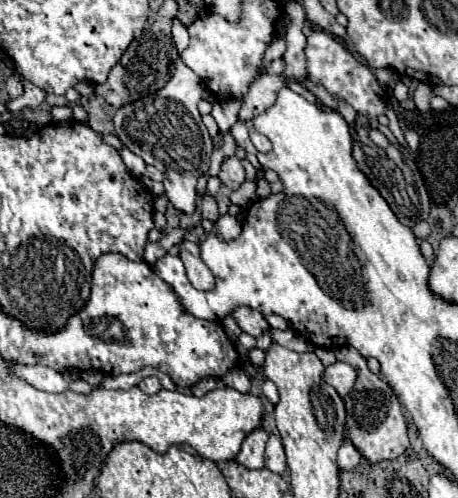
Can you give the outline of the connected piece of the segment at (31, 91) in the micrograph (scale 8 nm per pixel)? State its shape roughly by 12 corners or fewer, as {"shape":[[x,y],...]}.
{"shape":[[23,78],[25,94],[7,104],[11,112],[41,108],[45,90]]}

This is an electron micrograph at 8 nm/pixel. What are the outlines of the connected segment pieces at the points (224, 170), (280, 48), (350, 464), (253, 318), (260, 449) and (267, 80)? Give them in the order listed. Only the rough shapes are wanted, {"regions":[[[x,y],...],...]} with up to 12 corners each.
{"regions":[[[237,156],[225,158],[219,178],[237,190],[245,182],[245,170]],[[277,38],[265,52],[265,62],[285,54],[285,40]],[[343,442],[339,448],[339,470],[353,472],[361,454]],[[239,306],[229,312],[239,328],[259,336],[267,322],[261,312]],[[263,427],[249,434],[237,464],[247,470],[263,466],[269,434]],[[263,74],[239,110],[247,122],[265,112],[287,86],[281,74]]]}

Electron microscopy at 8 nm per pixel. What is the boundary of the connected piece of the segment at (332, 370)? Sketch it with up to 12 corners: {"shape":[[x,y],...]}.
{"shape":[[345,362],[325,368],[323,380],[343,398],[357,380]]}

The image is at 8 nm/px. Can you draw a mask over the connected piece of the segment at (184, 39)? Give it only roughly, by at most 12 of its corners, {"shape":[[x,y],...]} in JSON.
{"shape":[[173,18],[173,42],[177,52],[187,48],[187,28]]}

